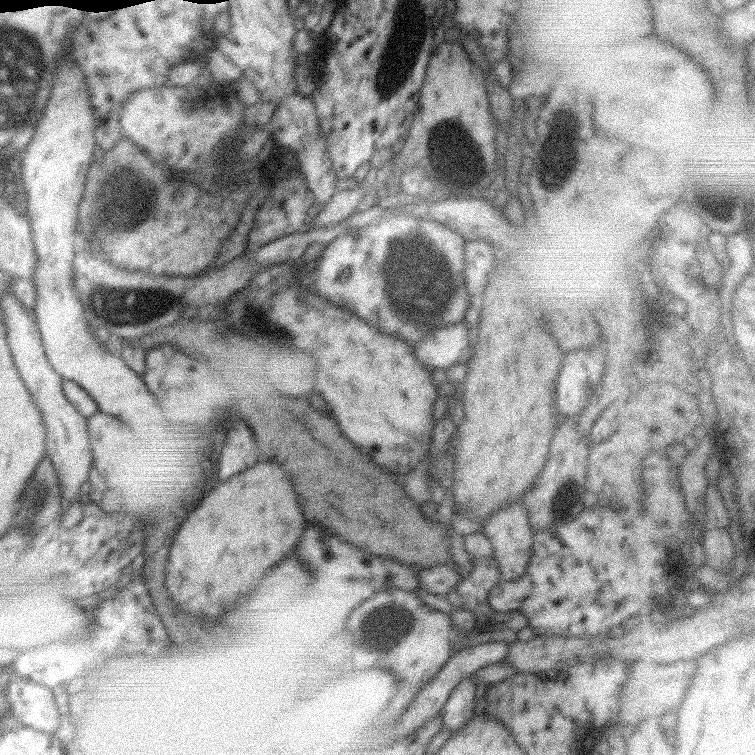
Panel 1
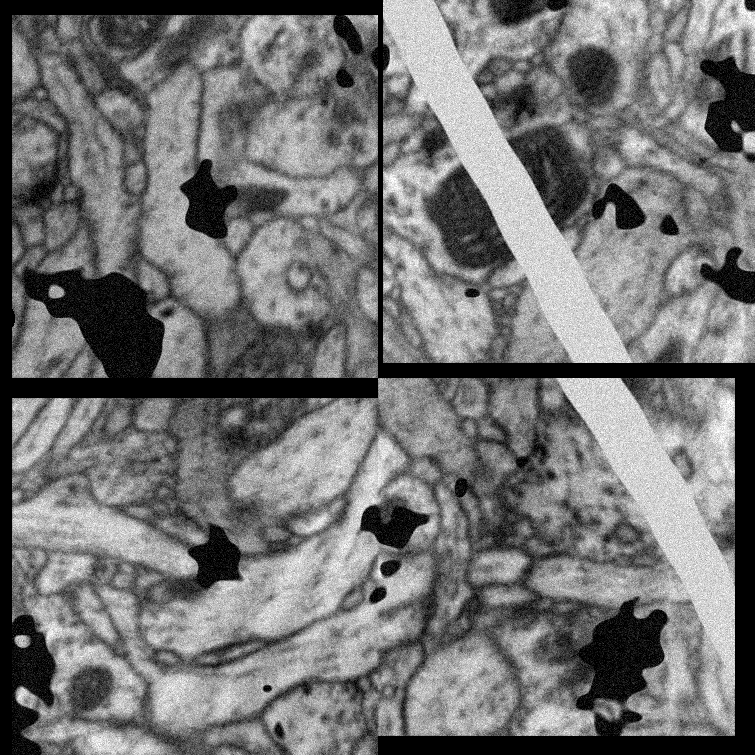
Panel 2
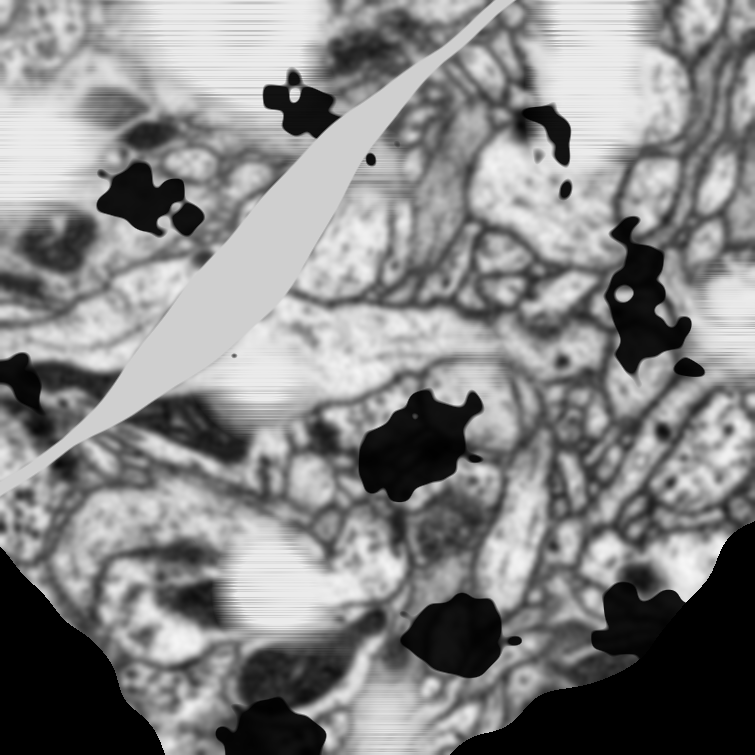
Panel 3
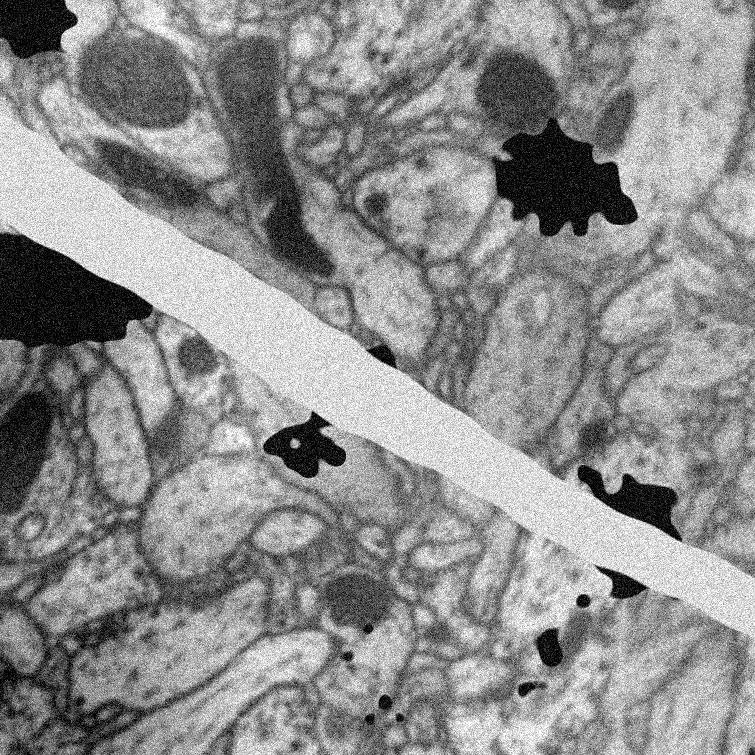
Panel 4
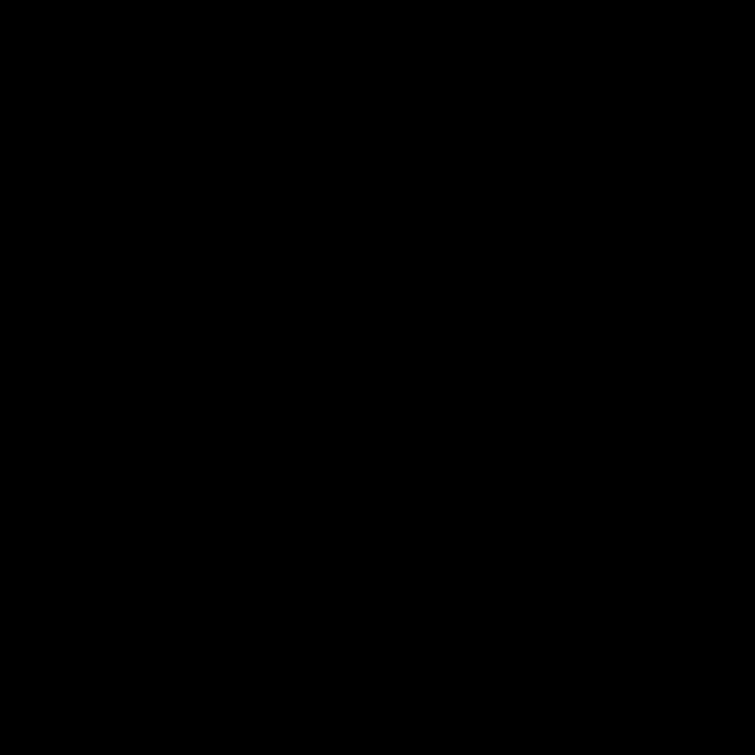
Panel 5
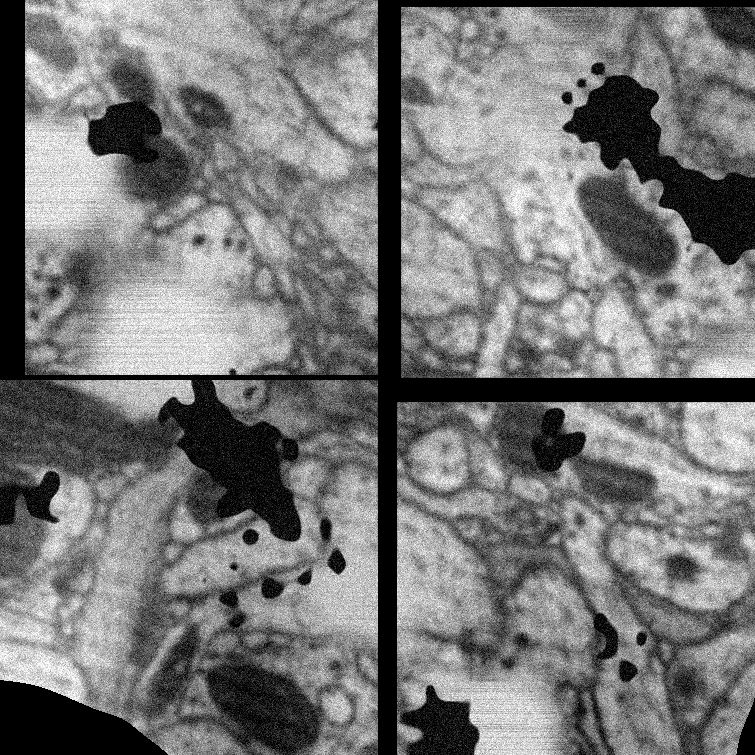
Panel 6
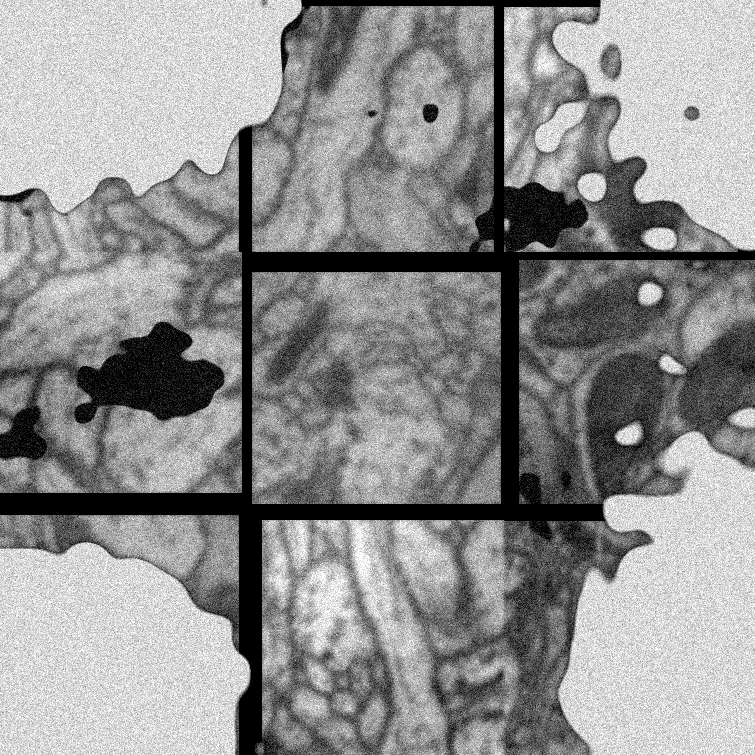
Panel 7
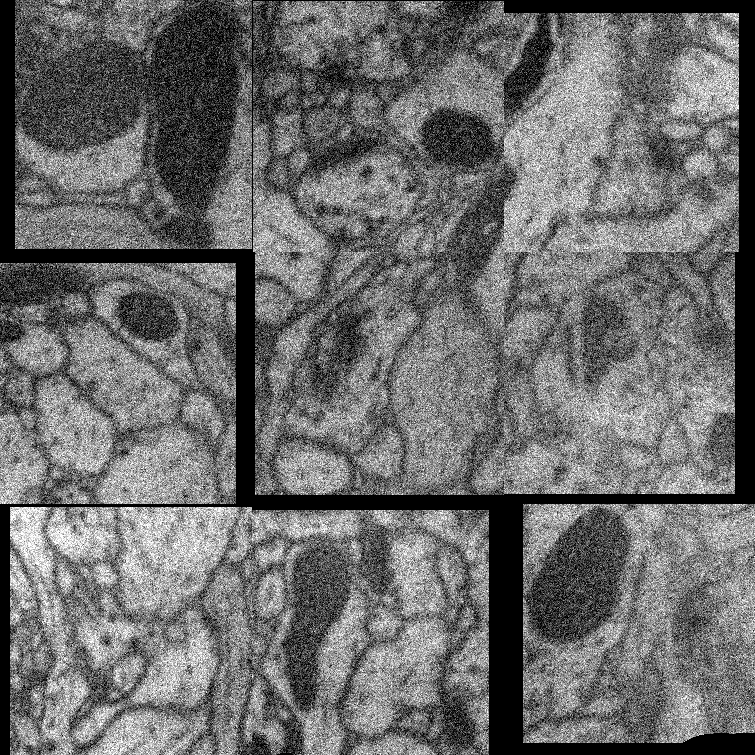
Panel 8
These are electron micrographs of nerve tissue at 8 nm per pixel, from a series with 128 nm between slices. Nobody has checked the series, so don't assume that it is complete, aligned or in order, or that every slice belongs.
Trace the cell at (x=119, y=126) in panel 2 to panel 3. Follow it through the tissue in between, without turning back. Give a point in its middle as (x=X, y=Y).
(x=333, y=730)

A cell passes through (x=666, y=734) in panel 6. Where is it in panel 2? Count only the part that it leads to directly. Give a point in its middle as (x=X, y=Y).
(x=191, y=696)

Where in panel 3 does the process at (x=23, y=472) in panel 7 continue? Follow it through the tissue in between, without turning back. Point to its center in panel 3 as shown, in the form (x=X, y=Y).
(x=704, y=244)

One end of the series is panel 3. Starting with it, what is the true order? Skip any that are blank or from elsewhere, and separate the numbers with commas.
3, 7, 2, 1, 4, 6, 8

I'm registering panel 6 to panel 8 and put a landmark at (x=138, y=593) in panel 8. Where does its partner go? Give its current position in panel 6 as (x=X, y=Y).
(x=498, y=653)

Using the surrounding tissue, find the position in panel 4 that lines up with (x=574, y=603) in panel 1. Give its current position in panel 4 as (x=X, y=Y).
(x=552, y=595)

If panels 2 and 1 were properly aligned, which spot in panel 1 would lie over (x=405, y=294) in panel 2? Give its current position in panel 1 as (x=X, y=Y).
(x=329, y=380)

